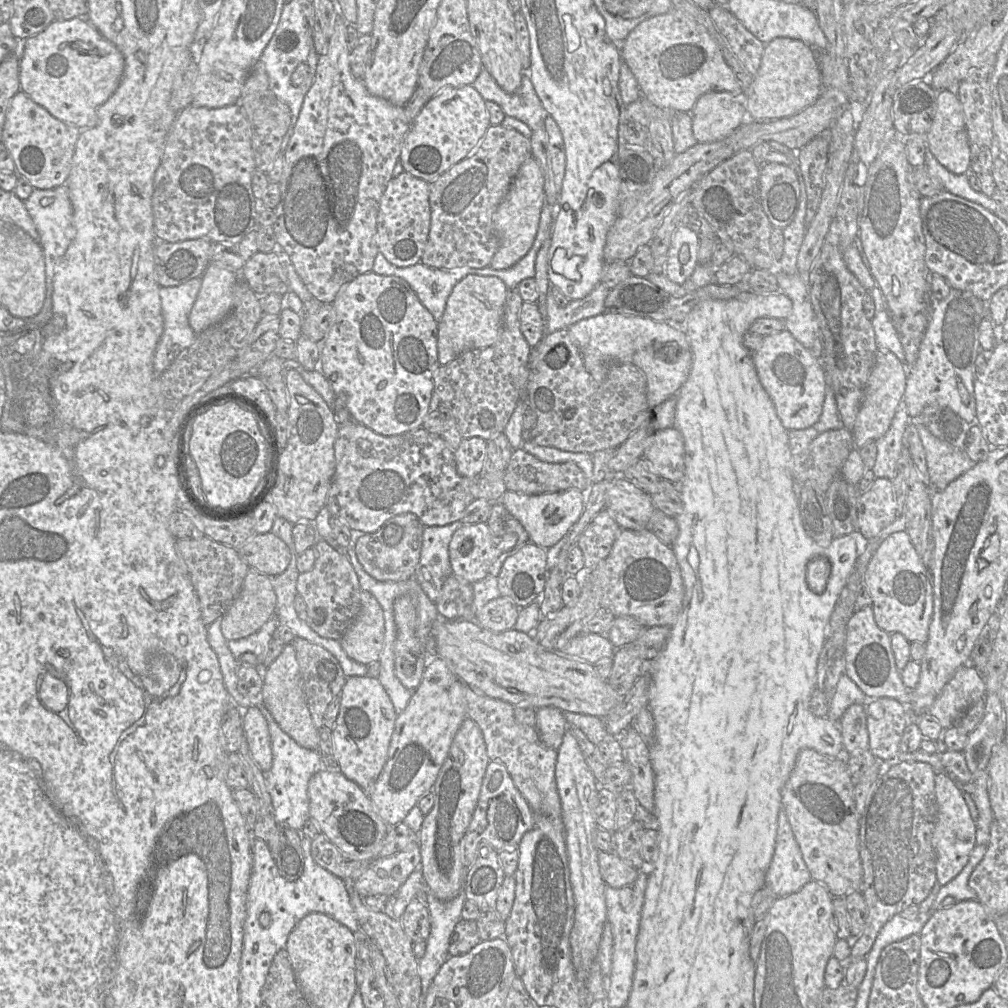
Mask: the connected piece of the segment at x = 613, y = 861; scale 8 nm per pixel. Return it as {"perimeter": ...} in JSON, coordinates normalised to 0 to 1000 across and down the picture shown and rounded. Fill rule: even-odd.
{"perimeter":[[[593,846],[595,866],[600,876],[611,882],[626,879],[632,872],[634,863],[618,854],[610,846]]]}

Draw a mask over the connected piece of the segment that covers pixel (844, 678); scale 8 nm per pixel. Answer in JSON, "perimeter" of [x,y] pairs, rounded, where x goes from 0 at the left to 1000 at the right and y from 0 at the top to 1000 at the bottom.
{"perimeter":[[[838,668],[833,672],[828,687],[822,697],[820,712],[832,715],[838,704],[845,698],[859,700],[863,695],[871,692],[861,692],[855,685]]]}

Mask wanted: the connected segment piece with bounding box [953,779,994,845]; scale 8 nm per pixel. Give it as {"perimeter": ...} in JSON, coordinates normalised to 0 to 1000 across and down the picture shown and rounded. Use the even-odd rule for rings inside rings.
{"perimeter":[[[945,773],[949,782],[961,797],[962,808],[968,820],[968,838],[980,838],[982,820],[986,813],[979,781],[965,775],[954,776]]]}

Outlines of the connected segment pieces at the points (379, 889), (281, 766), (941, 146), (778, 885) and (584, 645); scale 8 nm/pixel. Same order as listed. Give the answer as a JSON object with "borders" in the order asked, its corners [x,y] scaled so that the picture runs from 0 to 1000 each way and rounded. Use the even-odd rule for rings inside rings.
{"borders":[[[[416,836],[390,849],[371,852],[351,874],[344,874],[358,890],[391,889],[412,862],[417,861]]],[[[261,695],[256,702],[265,714],[269,730],[271,756],[269,762],[262,767],[264,780],[270,793],[273,813],[280,819],[298,824],[304,814],[308,813],[307,775],[313,766],[320,763],[316,745],[300,741],[282,726]]],[[[931,90],[929,109],[920,135],[920,147],[931,161],[946,173],[959,173],[964,161],[954,104],[947,90]]],[[[774,805],[768,845],[759,868],[759,880],[771,890],[793,884],[806,873],[783,814]]],[[[573,629],[553,648],[562,649],[563,652],[576,654],[590,659],[597,653],[608,653],[611,643],[601,630],[597,629]]]]}

